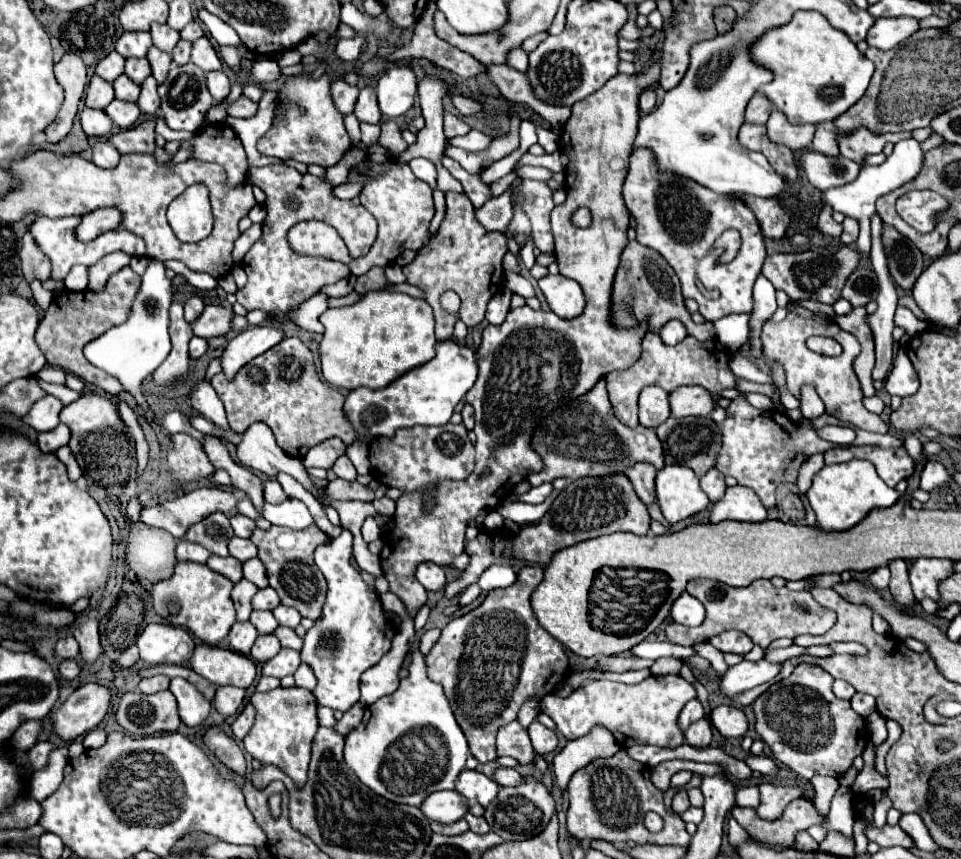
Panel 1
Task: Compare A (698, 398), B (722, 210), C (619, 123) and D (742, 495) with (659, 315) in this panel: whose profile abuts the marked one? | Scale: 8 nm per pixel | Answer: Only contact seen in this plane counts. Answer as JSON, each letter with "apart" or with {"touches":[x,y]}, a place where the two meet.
{"A":"apart","B":{"touches":[666,263]},"C":{"touches":[610,298]},"D":"apart"}

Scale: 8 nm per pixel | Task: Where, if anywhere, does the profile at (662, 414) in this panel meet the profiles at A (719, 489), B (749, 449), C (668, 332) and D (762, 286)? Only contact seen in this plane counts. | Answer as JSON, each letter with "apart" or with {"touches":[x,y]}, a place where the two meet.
{"A":"apart","B":"apart","C":"apart","D":"apart"}

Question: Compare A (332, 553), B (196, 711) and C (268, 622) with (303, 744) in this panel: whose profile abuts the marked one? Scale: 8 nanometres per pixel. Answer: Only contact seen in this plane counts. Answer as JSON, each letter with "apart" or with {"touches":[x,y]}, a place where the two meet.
{"A":{"touches":[314,698]},"B":"apart","C":"apart"}

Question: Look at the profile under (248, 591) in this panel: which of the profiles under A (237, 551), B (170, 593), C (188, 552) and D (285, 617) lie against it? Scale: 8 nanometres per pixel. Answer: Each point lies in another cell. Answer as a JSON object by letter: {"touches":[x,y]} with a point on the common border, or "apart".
{"A":"apart","B":{"touches":[233,602]},"C":"apart","D":"apart"}

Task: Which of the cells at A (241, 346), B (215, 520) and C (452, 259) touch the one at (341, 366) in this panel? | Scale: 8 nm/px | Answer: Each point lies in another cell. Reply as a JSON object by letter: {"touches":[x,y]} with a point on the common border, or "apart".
{"A":"apart","B":"apart","C":{"touches":[433,316]}}

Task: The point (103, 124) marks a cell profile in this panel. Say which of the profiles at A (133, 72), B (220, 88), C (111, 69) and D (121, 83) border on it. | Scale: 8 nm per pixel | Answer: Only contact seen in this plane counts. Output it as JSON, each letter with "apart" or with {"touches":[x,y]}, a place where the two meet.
{"A":"apart","B":"apart","C":"apart","D":"apart"}

